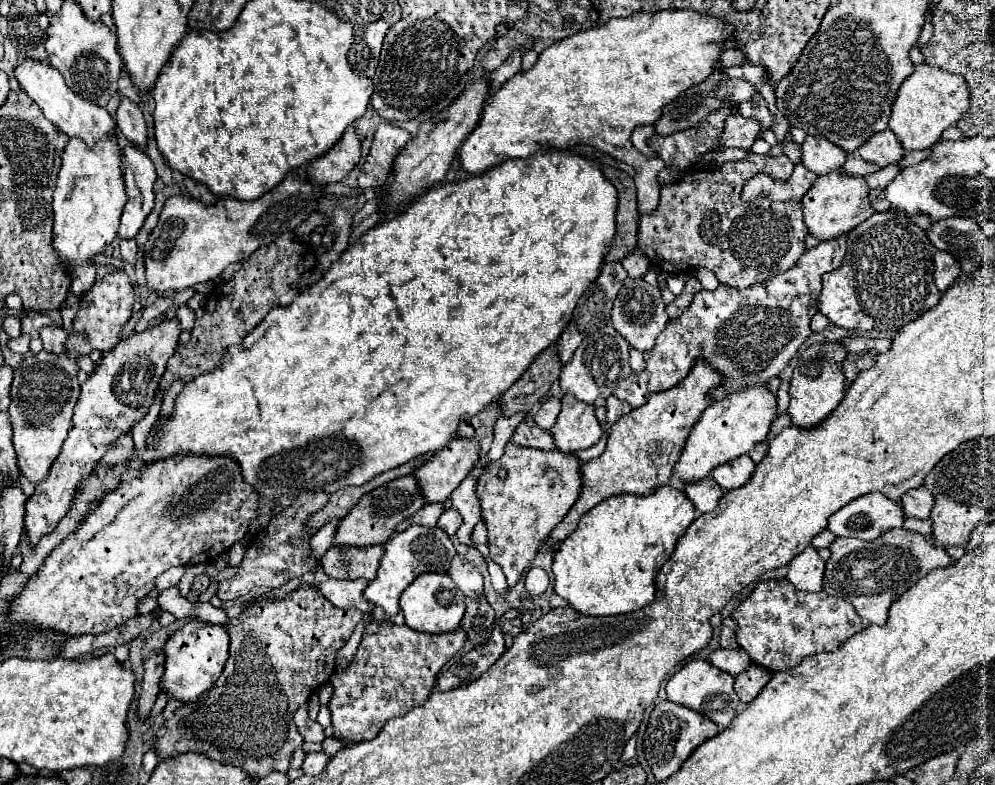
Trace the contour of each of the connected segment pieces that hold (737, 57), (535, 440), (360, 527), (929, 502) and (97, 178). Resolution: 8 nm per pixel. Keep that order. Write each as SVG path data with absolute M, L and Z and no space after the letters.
M727 48L723 52L723 58L721 58L723 66L739 66L739 64L745 64L745 62L747 62L747 56L739 48Z
M531 416L523 424L517 426L511 442L515 446L529 446L529 448L539 448L539 450L553 450L555 448L551 432L539 428Z
M403 476L397 478L389 484L383 484L375 488L371 494L365 494L361 502L351 510L341 522L335 532L335 544L345 544L345 546L371 546L371 544L385 544L395 528L411 518L421 506L425 504L425 498L421 494L421 488L415 480L415 476Z
M919 486L901 498L901 506L905 510L905 516L909 518L929 518L929 512L933 508L933 494L925 488Z
M117 134L105 136L95 146L87 146L79 138L71 138L61 154L63 166L59 170L57 186L53 192L53 246L69 264L71 270L71 292L75 296L85 294L95 282L93 256L105 252L105 248L115 240L119 218L127 202L123 184L123 150L119 148Z

